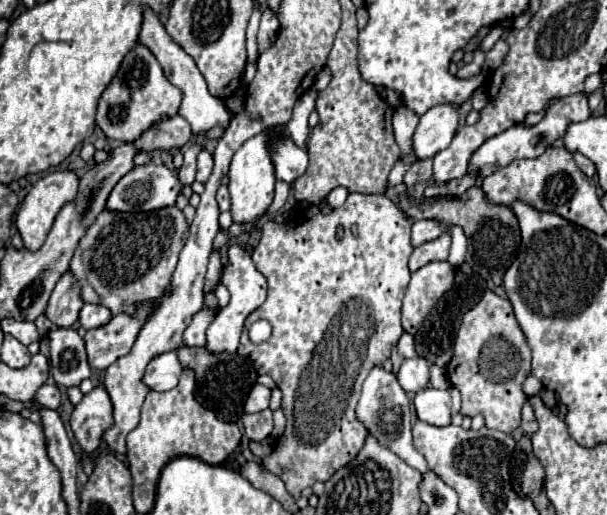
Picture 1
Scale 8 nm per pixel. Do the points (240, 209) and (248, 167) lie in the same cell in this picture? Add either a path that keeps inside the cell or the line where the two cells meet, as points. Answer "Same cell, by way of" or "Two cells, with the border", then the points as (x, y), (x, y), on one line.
Same cell, by way of (238, 195)

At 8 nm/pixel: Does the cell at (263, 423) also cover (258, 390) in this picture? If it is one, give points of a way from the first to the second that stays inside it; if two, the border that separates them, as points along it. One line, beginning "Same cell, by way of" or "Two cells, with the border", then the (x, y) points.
Two cells, with the border (244, 413), (256, 414), (257, 412), (262, 412), (263, 410), (270, 408)

